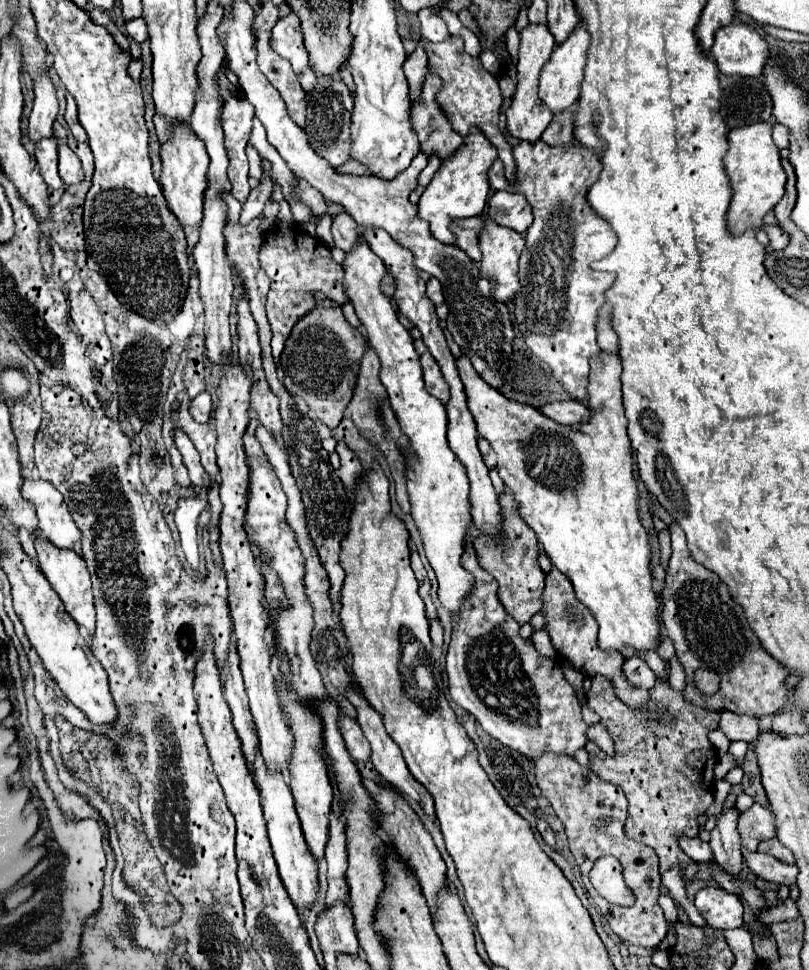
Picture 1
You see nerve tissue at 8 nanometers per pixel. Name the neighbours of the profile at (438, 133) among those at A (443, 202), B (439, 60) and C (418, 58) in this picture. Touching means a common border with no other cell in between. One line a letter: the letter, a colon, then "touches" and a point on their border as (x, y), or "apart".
A: touches (455, 151)
B: touches (440, 105)
C: touches (421, 85)

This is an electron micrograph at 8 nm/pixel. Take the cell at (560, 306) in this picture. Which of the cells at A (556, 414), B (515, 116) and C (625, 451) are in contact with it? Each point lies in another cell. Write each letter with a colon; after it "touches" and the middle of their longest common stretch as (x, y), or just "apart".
A: touches (578, 401)
B: touches (529, 141)
C: touches (588, 375)

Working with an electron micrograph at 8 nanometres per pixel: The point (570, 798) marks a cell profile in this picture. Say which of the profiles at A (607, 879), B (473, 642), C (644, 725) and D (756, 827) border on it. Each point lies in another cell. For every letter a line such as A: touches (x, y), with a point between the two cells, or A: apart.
A: touches (623, 878)
B: touches (555, 754)
C: touches (626, 818)
D: apart

